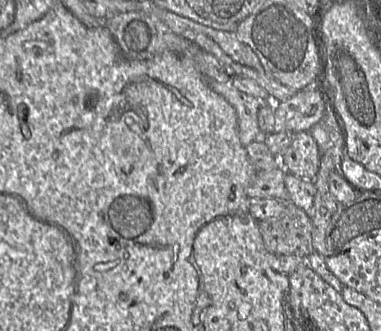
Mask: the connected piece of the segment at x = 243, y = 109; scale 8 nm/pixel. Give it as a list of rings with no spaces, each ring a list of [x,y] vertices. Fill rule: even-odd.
[[[214,79],[207,80],[209,86],[236,111],[238,120],[239,138],[245,147],[262,137],[258,125],[258,111],[266,99],[258,99],[238,90],[231,83],[222,83]]]

